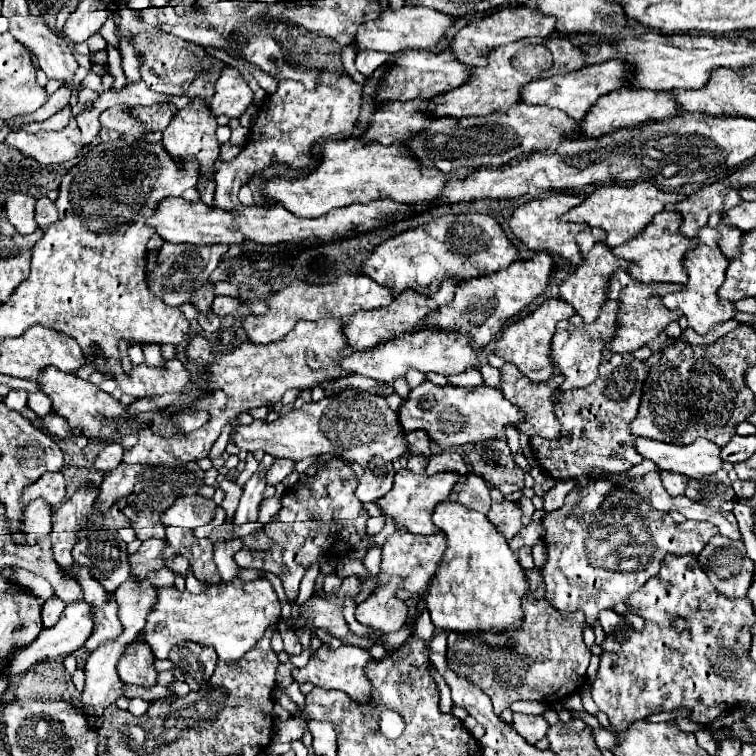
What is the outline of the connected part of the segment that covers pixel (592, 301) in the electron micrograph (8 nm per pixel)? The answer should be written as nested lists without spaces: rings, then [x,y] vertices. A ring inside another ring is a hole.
[[[585,228],[577,234],[577,244],[581,248],[581,254],[585,262],[559,286],[559,294],[565,302],[569,302],[577,314],[583,318],[585,324],[591,324],[597,320],[597,314],[601,314],[601,306],[607,302],[607,290],[609,290],[609,278],[617,270],[627,270],[629,262],[623,258],[617,258],[609,246],[605,246],[605,230],[599,228]]]

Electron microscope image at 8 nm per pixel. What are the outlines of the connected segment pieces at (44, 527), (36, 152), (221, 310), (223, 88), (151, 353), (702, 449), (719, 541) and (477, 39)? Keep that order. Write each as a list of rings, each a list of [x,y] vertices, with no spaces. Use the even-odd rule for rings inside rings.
[[[35,500],[25,508],[23,530],[25,530],[23,546],[35,546],[39,538],[51,532],[51,508],[43,500]]]
[[[75,120],[59,130],[59,132],[13,132],[5,138],[5,142],[25,156],[35,158],[41,164],[57,164],[57,162],[67,162],[75,156],[81,154],[83,140],[81,140],[81,130],[75,126]]]
[[[217,296],[211,304],[211,312],[217,316],[227,316],[231,312],[235,312],[235,308],[239,308],[243,302],[239,298],[225,298],[225,296]]]
[[[227,66],[215,84],[215,96],[207,102],[213,116],[227,116],[229,120],[241,118],[241,114],[253,102],[253,92],[239,74],[237,68]]]
[[[147,344],[147,346],[143,346],[143,352],[145,352],[147,366],[151,366],[151,368],[165,368],[163,366],[165,364],[165,358],[161,356],[161,346]]]
[[[637,438],[635,448],[643,458],[653,460],[659,468],[679,472],[689,478],[703,478],[725,466],[721,446],[705,442],[705,438],[697,438],[697,442],[689,446],[673,446],[657,440]]]
[[[717,534],[697,558],[711,582],[717,582],[719,594],[727,598],[743,598],[747,594],[755,564],[749,560],[741,540]]]
[[[509,6],[509,8],[501,8],[499,12],[475,20],[471,24],[467,24],[465,28],[461,28],[455,38],[453,38],[453,52],[457,54],[457,60],[461,60],[467,66],[485,66],[485,54],[489,54],[489,50],[497,48],[497,46],[505,46],[509,42],[517,42],[521,38],[527,36],[551,36],[555,32],[555,20],[541,14],[539,10],[531,10],[531,8],[519,8],[519,6]]]

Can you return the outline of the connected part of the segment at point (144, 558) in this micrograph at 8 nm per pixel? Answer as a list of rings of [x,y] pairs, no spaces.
[[[159,538],[145,540],[141,544],[141,548],[129,556],[131,574],[135,574],[137,580],[143,580],[143,578],[147,578],[149,572],[161,570],[165,566],[165,558],[163,558],[165,548],[167,548],[165,540],[159,540]]]

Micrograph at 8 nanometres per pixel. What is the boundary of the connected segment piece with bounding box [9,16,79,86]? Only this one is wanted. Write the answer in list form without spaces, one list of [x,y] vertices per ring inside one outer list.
[[[11,16],[9,30],[25,48],[35,54],[37,66],[49,78],[63,82],[63,86],[73,82],[79,64],[69,50],[67,40],[51,30],[43,16]]]

